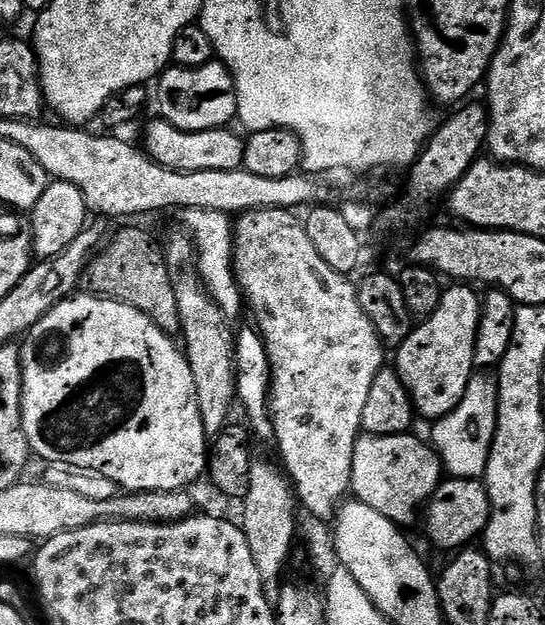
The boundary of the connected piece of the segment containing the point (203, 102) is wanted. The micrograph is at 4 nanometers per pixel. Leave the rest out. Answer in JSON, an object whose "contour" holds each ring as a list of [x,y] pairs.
{"contour":[[[212,60],[201,68],[181,68],[172,65],[163,71],[157,79],[159,87],[153,90],[153,98],[159,101],[159,110],[162,121],[173,124],[179,130],[189,132],[201,132],[202,130],[222,130],[236,121],[239,109],[237,108],[237,96],[235,95],[235,81],[231,79],[231,72],[218,60]]]}

